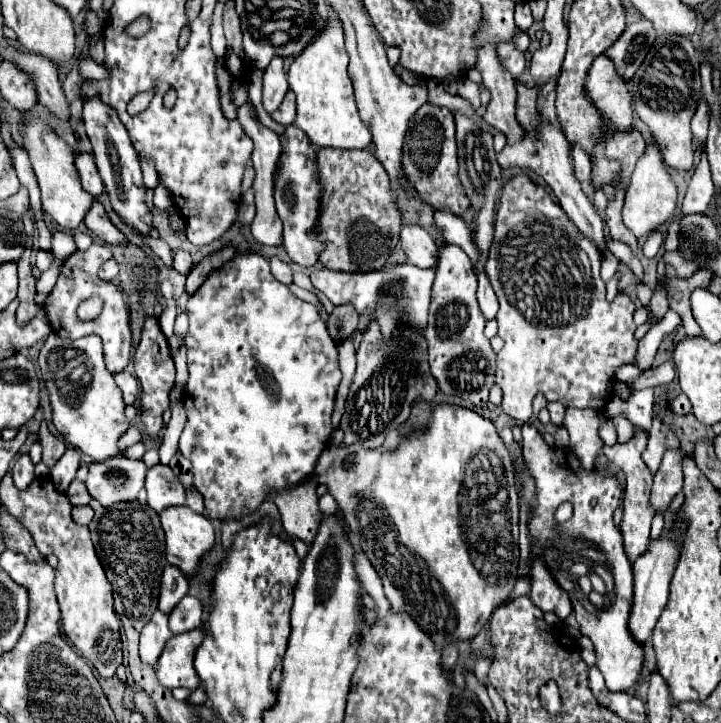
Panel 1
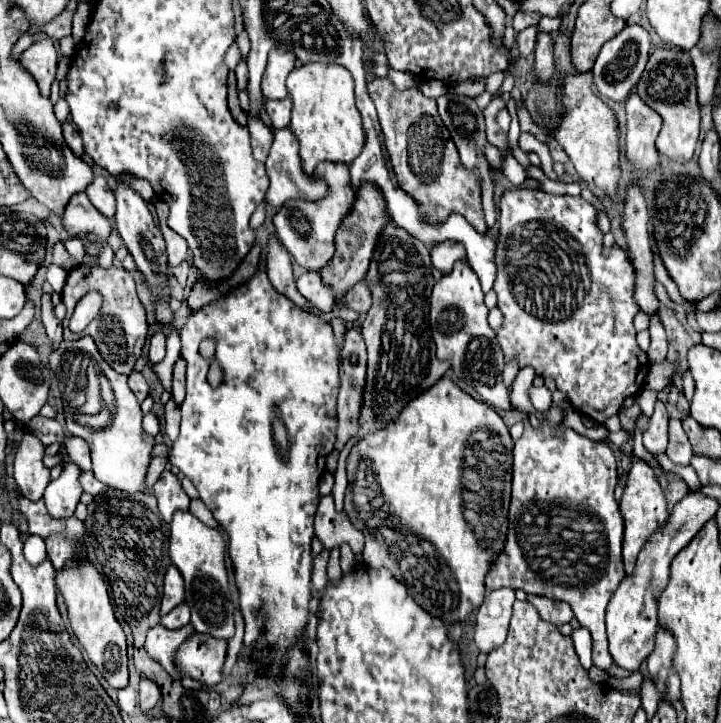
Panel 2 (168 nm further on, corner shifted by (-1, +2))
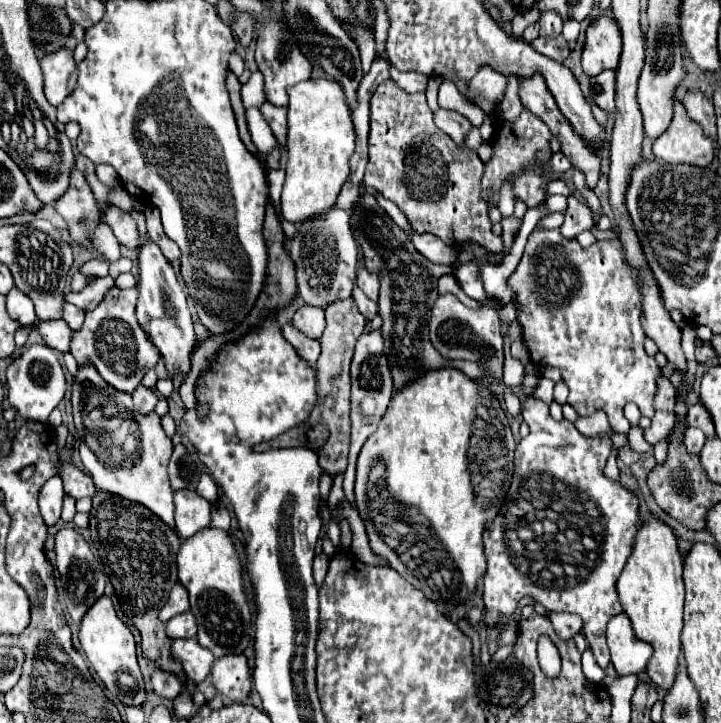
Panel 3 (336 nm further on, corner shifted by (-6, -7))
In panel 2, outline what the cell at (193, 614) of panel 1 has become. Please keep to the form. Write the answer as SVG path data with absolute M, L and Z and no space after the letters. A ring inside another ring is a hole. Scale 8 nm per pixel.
M184 602L178 604L178 608L168 612L166 616L162 616L162 624L166 628L172 628L172 630L178 630L178 628L190 624L190 608Z

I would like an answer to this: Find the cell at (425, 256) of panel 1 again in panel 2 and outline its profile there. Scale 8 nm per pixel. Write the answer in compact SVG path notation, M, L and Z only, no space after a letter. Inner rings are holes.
M438 242L430 248L430 258L432 258L432 266L438 268L440 272L450 272L450 268L454 266L456 260L464 260L466 252L464 246L458 242Z

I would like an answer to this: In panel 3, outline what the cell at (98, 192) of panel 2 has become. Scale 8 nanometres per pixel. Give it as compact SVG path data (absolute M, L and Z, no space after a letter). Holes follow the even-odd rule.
M109 207L105 211L103 221L113 229L117 241L127 247L127 249L139 249L139 245L143 245L143 237L135 225L135 221L131 219L129 213L117 209L117 207Z

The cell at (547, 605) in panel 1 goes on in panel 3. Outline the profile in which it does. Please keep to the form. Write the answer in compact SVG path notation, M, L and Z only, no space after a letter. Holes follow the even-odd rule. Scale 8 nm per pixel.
M551 613L549 621L561 639L571 639L581 631L581 617L573 613Z

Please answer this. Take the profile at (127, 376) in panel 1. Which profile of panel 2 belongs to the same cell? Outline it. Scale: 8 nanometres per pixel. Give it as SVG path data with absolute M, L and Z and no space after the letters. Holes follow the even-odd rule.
M132 372L132 374L128 376L128 386L130 386L130 390L136 394L138 402L142 402L142 400L150 394L150 386L148 386L148 382L144 380L144 376L142 376L140 372Z

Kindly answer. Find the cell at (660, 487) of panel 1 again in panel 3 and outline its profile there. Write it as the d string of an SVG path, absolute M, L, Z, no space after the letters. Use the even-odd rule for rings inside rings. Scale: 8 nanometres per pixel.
M687 427L685 431L685 447L689 453L699 453L705 443L705 433L695 427Z

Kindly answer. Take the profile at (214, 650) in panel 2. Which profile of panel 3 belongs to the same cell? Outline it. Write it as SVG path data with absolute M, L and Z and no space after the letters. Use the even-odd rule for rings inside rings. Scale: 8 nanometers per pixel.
M225 655L217 659L211 677L217 693L231 701L245 701L251 693L251 673L245 655Z

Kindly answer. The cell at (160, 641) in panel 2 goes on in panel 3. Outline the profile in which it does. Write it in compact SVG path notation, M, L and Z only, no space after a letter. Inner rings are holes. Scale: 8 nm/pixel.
M175 639L173 641L173 657L181 661L187 679L193 683L205 681L211 673L211 665L215 661L213 653L199 645L197 639Z

